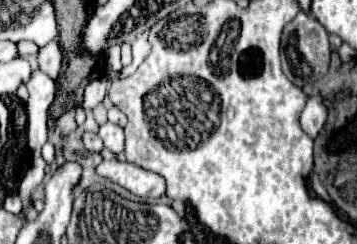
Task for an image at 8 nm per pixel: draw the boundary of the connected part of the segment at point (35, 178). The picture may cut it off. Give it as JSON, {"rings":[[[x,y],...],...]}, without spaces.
{"rings":[[[36,160],[32,166],[30,166],[30,170],[26,172],[26,176],[24,176],[24,180],[22,180],[22,186],[20,186],[20,198],[24,200],[24,208],[30,204],[30,192],[42,182],[42,178],[44,178],[44,160]]]}

